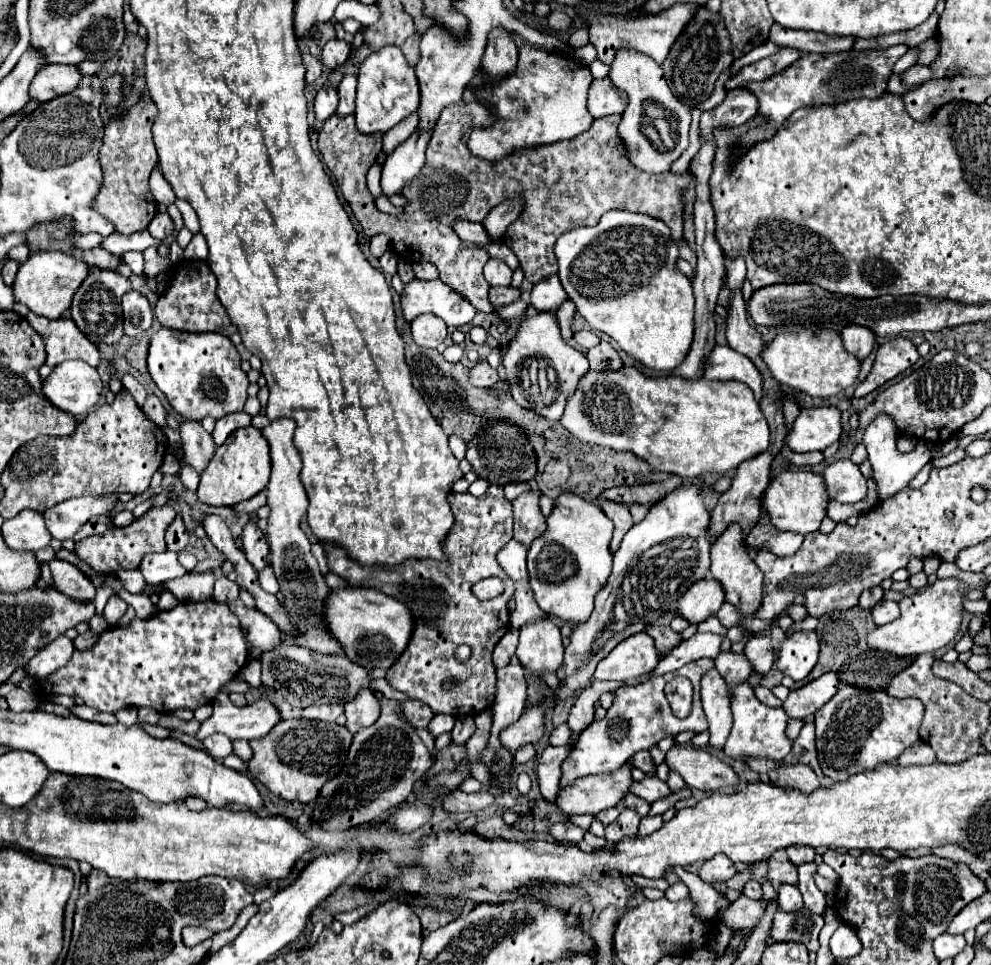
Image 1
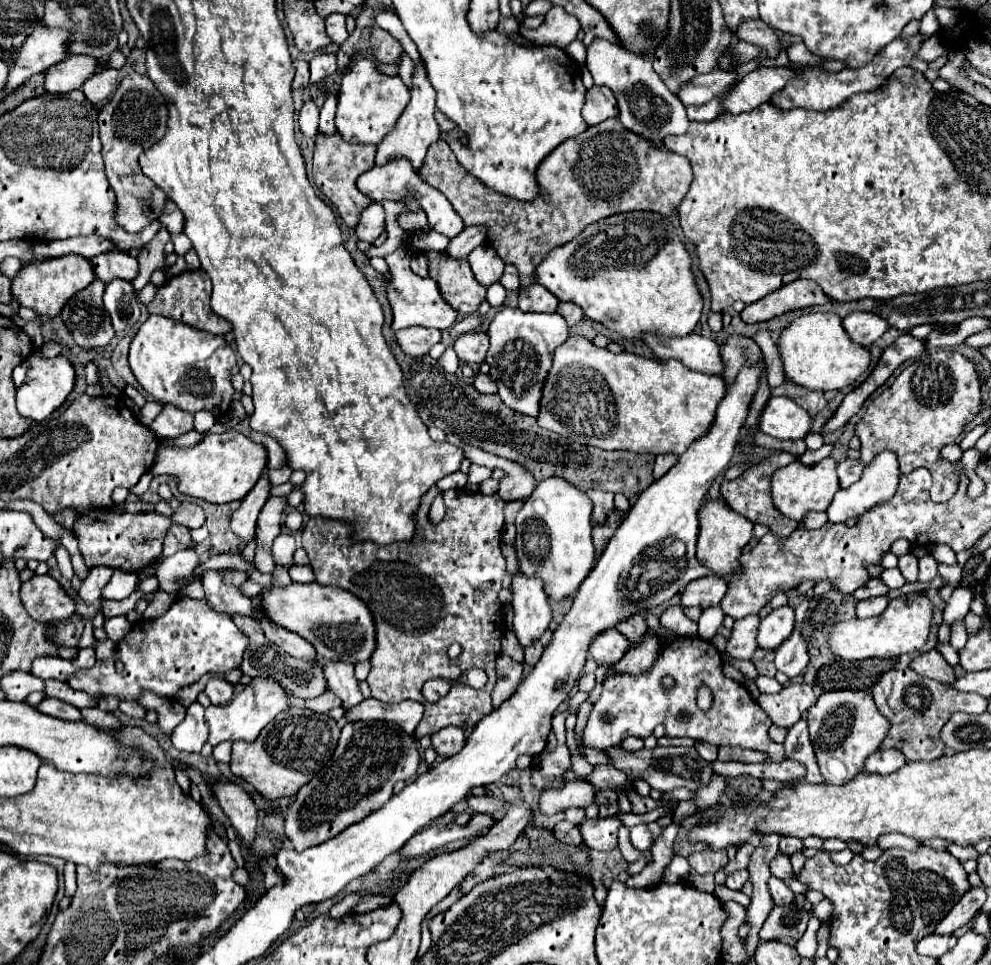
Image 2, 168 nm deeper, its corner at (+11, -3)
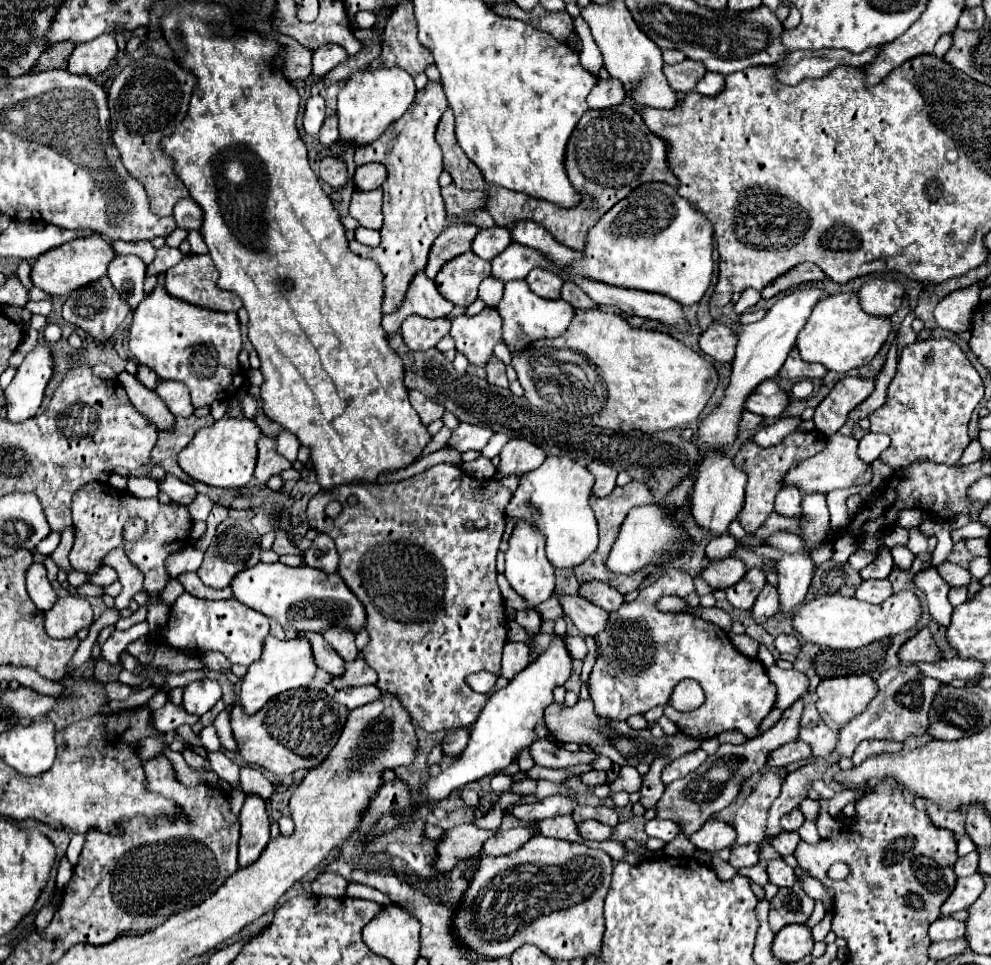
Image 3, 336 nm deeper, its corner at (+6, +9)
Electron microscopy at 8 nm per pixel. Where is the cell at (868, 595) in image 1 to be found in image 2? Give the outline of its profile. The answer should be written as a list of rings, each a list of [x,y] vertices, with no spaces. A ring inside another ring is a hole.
[[[869,580],[863,588],[857,588],[853,596],[855,596],[855,600],[869,600],[871,596],[875,598],[875,596],[883,596],[887,592],[889,590],[887,590],[887,586],[881,580]]]

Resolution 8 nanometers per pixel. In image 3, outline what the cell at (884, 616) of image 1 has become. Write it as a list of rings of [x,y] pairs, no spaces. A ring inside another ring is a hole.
[[[864,580],[854,594],[858,600],[870,602],[870,604],[880,604],[888,596],[892,596],[892,584],[890,580]]]

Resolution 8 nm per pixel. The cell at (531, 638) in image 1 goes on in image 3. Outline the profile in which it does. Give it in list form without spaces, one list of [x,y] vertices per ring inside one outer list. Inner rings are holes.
[[[518,520],[514,526],[514,532],[508,540],[504,574],[506,574],[508,582],[512,584],[512,588],[520,596],[524,596],[530,602],[530,606],[536,606],[536,604],[548,600],[554,592],[554,566],[546,558],[544,534],[534,524],[528,524],[528,520]]]

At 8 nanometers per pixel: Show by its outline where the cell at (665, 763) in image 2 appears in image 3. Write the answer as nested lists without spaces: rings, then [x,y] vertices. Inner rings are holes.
[[[578,700],[574,706],[566,706],[566,704],[558,704],[552,702],[550,706],[546,706],[544,710],[544,722],[548,732],[560,742],[560,744],[568,744],[568,742],[578,742],[578,744],[586,744],[590,746],[596,754],[604,754],[608,756],[614,764],[618,766],[638,766],[640,762],[652,764],[654,758],[662,756],[670,756],[670,760],[676,760],[680,756],[684,756],[686,752],[692,752],[696,748],[700,748],[700,740],[692,740],[684,734],[676,734],[676,736],[666,736],[666,738],[654,738],[650,734],[650,730],[634,730],[630,728],[626,722],[618,722],[618,720],[606,720],[600,718],[594,712],[594,702],[588,700]]]

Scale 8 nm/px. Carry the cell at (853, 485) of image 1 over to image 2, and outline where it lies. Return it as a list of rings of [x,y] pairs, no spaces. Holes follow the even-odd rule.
[[[843,460],[841,464],[837,464],[837,476],[841,488],[849,488],[851,484],[855,484],[861,478],[863,468],[865,464],[861,460]]]

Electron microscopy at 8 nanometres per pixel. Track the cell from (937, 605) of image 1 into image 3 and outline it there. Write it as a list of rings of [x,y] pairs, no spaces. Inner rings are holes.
[[[912,592],[892,594],[882,604],[868,604],[840,594],[824,594],[800,604],[798,610],[792,614],[790,624],[806,642],[828,646],[834,650],[854,650],[874,640],[890,638],[912,628],[918,622],[920,612],[920,602]]]

